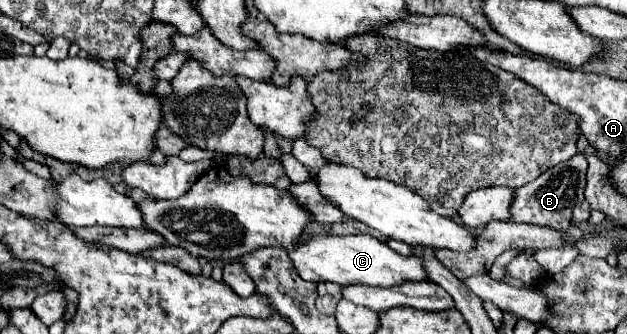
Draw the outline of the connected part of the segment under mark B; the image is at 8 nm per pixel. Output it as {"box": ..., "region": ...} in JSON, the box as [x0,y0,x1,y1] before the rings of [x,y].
{"box":[512,154,588,230],"region":[[[576,154],[568,162],[562,162],[554,166],[552,170],[544,172],[534,182],[522,186],[516,190],[514,202],[512,202],[512,214],[514,222],[524,224],[542,224],[542,226],[556,226],[560,230],[568,230],[572,210],[576,204],[584,202],[584,188],[586,188],[586,170],[588,162],[586,156]]]}

